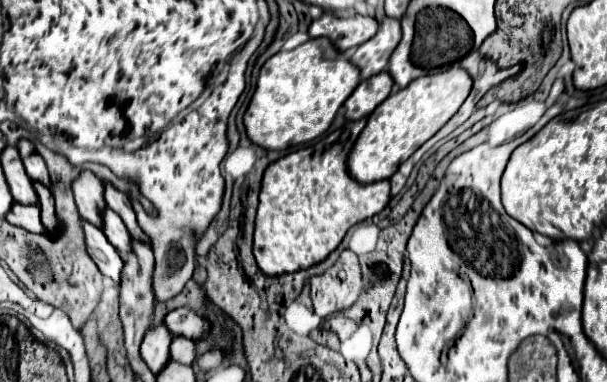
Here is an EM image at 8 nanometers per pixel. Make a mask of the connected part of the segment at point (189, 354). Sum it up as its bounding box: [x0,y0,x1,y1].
[169,337,195,365]

